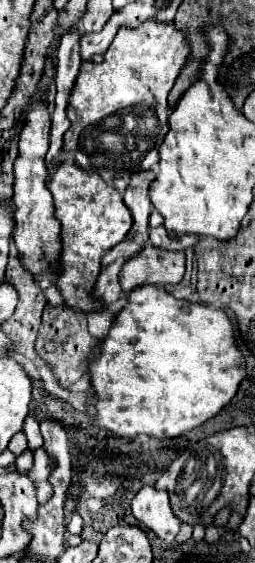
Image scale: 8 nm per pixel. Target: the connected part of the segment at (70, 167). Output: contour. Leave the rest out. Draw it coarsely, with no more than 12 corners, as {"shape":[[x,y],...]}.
{"shape":[[64,160],[48,180],[62,224],[54,284],[66,306],[92,298],[100,258],[126,238],[114,186]]}

